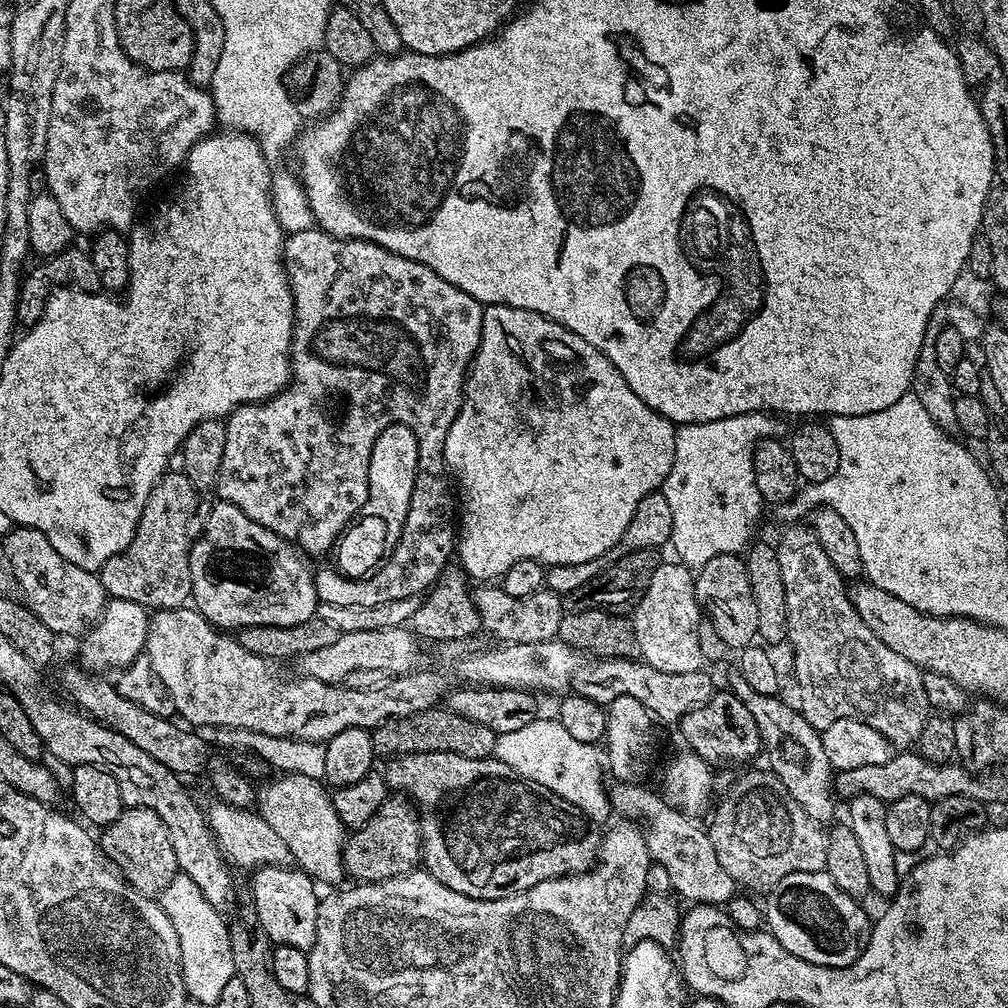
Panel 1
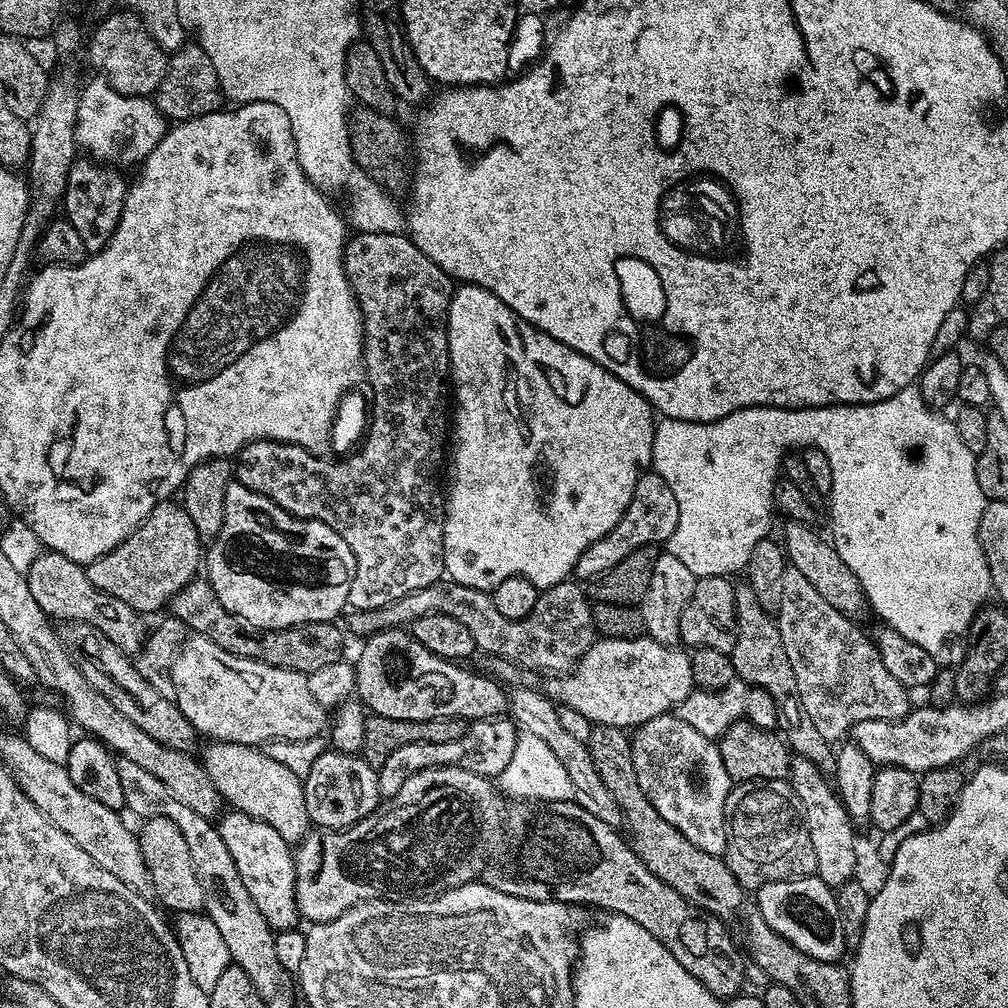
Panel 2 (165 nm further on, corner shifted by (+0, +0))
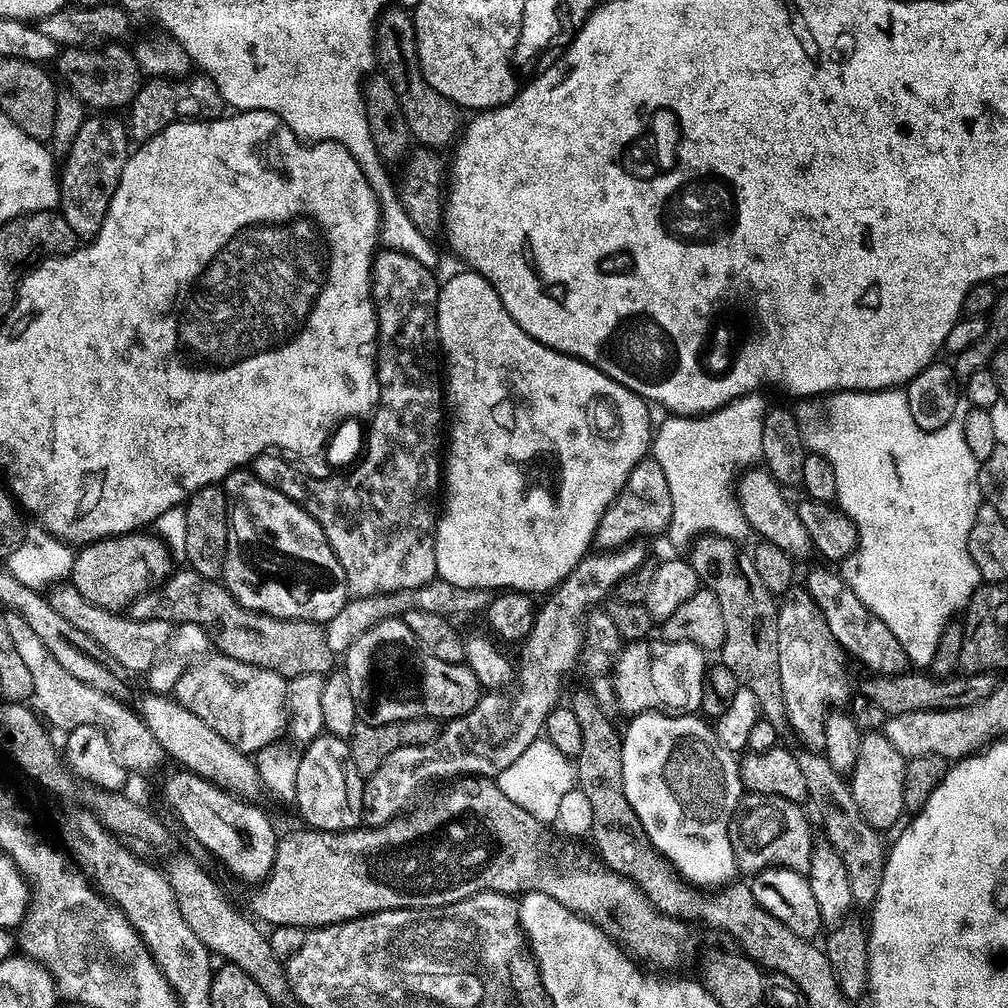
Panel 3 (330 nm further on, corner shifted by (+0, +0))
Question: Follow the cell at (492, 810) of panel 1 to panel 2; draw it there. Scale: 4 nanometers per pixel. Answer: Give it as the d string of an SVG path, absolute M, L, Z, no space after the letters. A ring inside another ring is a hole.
M553 800L551 802L545 803L543 806L540 806L537 808L540 808L540 809L538 809L536 813L534 813L534 814L531 813L531 816L530 816L531 833L527 837L526 843L524 844L524 846L527 849L527 855L528 855L527 860L524 860L524 872L528 872L528 884L524 884L524 888L520 888L517 884L515 884L515 882L508 882L508 884L503 885L503 888L502 888L503 892L505 892L506 894L510 894L511 896L520 896L524 900L547 900L549 902L555 902L558 904L566 904L569 906L577 906L576 904L593 904L593 906L596 908L605 908L603 910L605 913L619 914L621 916L625 916L626 918L630 918L634 922L638 922L638 926L642 926L642 930L650 930L650 934L654 934L654 938L658 938L658 942L662 942L662 946L666 946L666 950L670 950L670 954L674 954L674 958L678 958L678 962L682 962L682 966L686 966L686 970L690 970L690 974L694 974L694 978L698 978L698 982L702 982L702 986L706 986L706 990L710 990L710 994L714 994L715 996L719 996L721 998L731 998L731 997L737 995L737 993L739 993L741 991L741 989L743 989L740 987L742 987L744 984L744 960L745 960L745 957L742 955L742 952L741 952L742 957L740 957L740 952L738 949L736 949L736 944L734 941L732 941L731 934L728 933L726 929L724 929L724 928L727 928L725 921L721 920L719 916L715 916L714 914L710 914L709 912L703 912L702 909L699 908L698 906L694 906L693 904L689 904L689 902L686 898L682 898L682 894L678 894L678 892L676 890L674 890L670 886L666 886L666 882L662 882L659 878L657 878L657 876L654 873L652 873L652 871L650 871L650 869L647 868L644 865L644 863L641 862L641 860L639 860L636 857L636 852L633 851L631 843L629 843L629 841L627 839L625 839L625 837L623 835L621 835L621 833L620 833L620 836L621 836L620 837L619 834L615 832L617 829L615 827L613 827L613 825L607 824L606 822L604 822L600 818L594 817L593 814L588 813L586 810L583 809L583 806L581 806L577 802L573 802L572 800Z

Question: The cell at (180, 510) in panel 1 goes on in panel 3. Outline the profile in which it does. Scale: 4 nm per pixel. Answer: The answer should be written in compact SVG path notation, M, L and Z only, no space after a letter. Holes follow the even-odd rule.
M137 530L122 536L107 536L104 540L93 540L76 552L72 563L70 582L94 606L102 606L111 612L123 613L142 594L158 584L164 583L173 569L168 549L155 535Z

